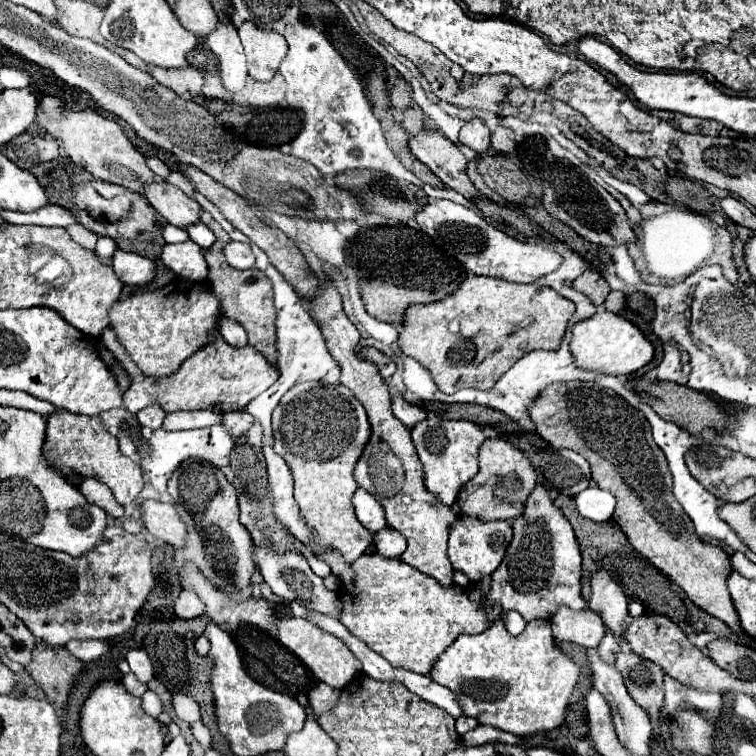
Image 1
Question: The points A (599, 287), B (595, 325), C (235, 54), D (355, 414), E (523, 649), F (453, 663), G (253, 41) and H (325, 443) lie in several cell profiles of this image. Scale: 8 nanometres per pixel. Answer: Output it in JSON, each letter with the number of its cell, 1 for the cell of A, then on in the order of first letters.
{"A":1,"B":2,"C":3,"D":4,"E":5,"F":5,"G":6,"H":4}

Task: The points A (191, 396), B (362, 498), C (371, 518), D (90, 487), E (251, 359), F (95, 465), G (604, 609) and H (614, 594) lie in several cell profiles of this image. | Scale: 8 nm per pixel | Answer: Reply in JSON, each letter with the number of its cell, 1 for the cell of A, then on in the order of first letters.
{"A":1,"B":2,"C":2,"D":3,"E":1,"F":4,"G":5,"H":5}

